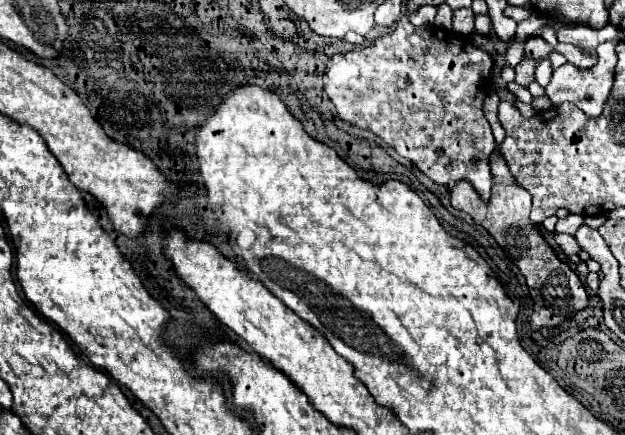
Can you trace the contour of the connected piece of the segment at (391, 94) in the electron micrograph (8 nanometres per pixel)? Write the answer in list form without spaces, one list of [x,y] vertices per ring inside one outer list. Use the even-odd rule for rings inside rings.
[[[402,16],[390,34],[378,38],[370,46],[334,54],[326,66],[324,90],[334,102],[340,118],[360,128],[370,128],[400,156],[412,160],[432,182],[452,188],[458,180],[466,178],[484,202],[488,202],[492,188],[488,158],[496,142],[484,118],[482,104],[492,86],[492,68],[492,56],[484,50],[476,50],[472,40],[434,26],[416,28]]]

